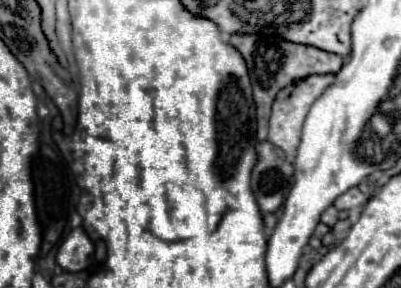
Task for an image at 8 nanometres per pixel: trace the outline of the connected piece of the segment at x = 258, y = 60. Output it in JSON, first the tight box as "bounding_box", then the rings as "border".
{"bounding_box":[228,34,342,142],"border":[[[230,34],[228,40],[232,46],[236,46],[240,50],[240,54],[244,54],[248,68],[258,68],[256,70],[256,84],[254,88],[254,102],[256,102],[256,114],[258,114],[258,142],[264,142],[268,136],[268,118],[270,118],[270,108],[272,102],[276,98],[276,94],[284,88],[290,86],[296,80],[302,80],[306,76],[312,74],[336,74],[342,68],[342,56],[338,54],[330,54],[324,52],[320,48],[314,46],[304,46],[304,44],[294,44],[288,40],[274,40],[268,42],[264,38],[260,38],[258,34]]]}

